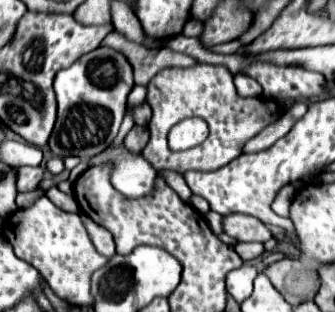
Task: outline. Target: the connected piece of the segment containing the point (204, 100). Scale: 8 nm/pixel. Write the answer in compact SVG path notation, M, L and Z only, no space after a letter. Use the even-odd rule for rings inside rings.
M194 63L192 67L170 67L156 73L148 83L146 101L152 107L152 119L148 123L150 141L142 149L142 155L150 161L156 171L214 171L230 163L242 153L244 141L254 137L264 125L270 125L280 117L276 103L270 103L260 97L240 97L232 83L232 73L224 65ZM186 117L202 117L210 127L208 139L188 151L174 153L168 149L166 135L168 131Z

